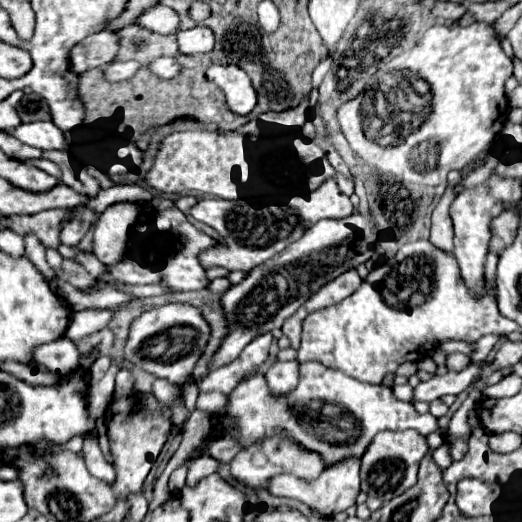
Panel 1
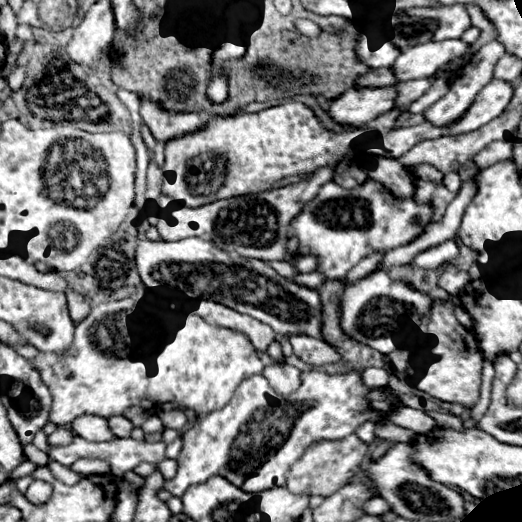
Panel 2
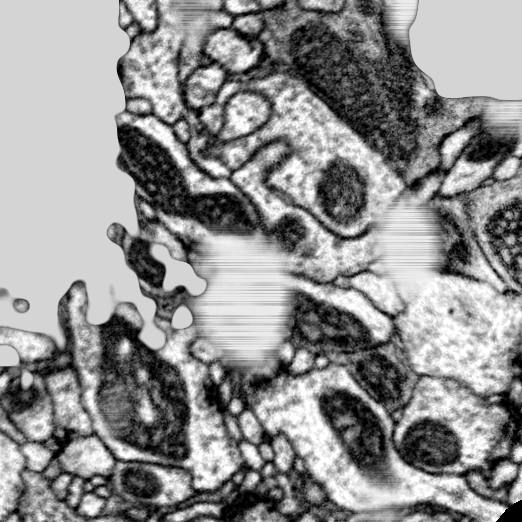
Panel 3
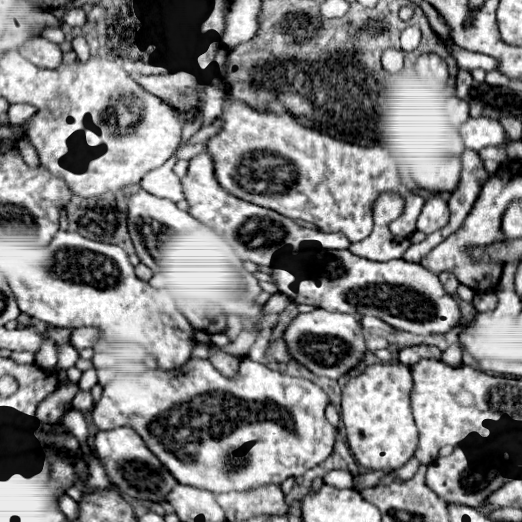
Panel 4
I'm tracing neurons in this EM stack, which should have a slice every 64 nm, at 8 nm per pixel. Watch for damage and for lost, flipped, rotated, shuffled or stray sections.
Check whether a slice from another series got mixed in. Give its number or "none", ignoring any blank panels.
none

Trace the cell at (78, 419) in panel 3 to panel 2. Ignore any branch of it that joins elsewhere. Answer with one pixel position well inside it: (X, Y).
(327, 466)

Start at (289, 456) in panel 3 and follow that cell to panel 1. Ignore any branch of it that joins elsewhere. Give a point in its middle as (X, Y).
(455, 363)

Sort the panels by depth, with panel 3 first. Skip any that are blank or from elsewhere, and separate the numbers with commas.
3, 4, 2, 1

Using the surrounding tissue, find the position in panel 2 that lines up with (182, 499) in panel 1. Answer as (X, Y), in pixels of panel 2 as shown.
(428, 443)

